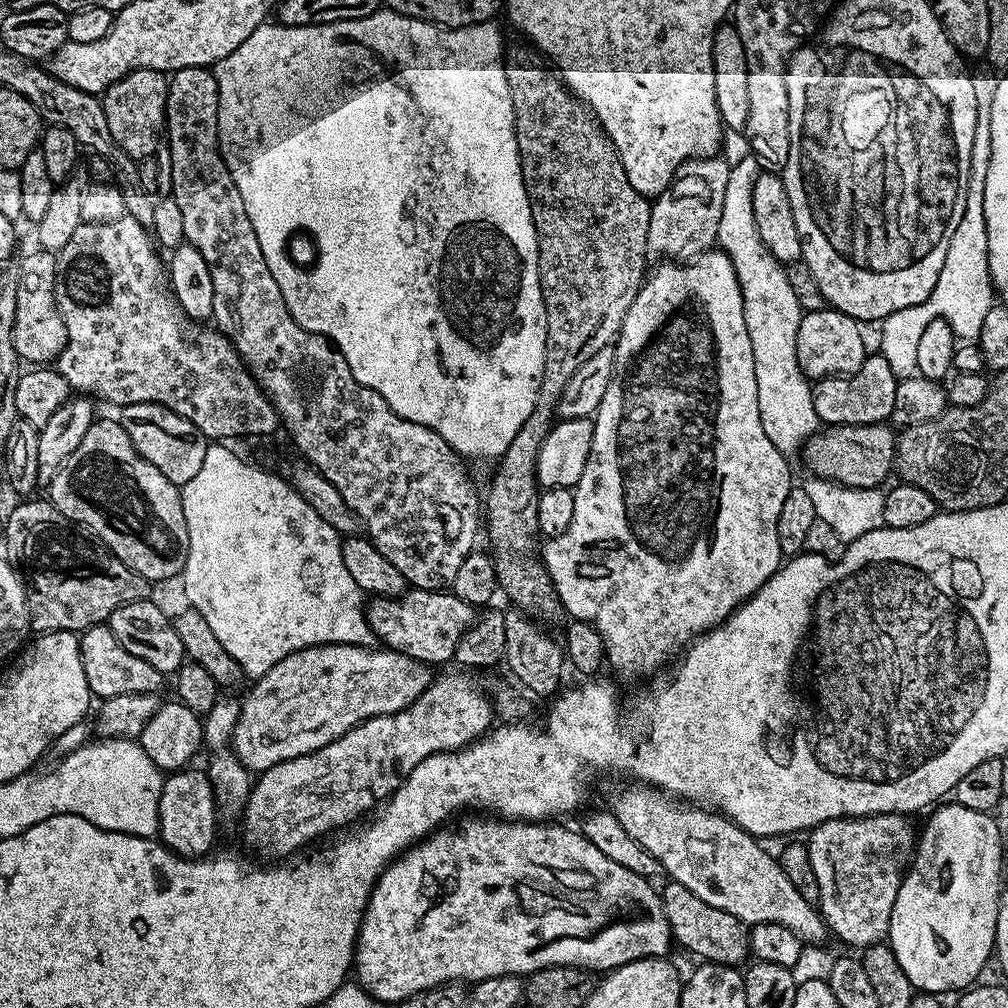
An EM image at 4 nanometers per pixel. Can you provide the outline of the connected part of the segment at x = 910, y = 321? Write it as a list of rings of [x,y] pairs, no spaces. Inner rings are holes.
[[[981,102],[978,106],[978,118],[974,126],[974,150],[970,150],[970,178],[966,186],[966,210],[962,210],[962,222],[954,229],[954,238],[950,238],[950,250],[946,250],[946,262],[942,266],[940,285],[926,302],[898,310],[890,314],[879,325],[879,355],[890,362],[897,378],[917,375],[918,341],[922,339],[922,330],[930,322],[945,319],[952,325],[955,335],[961,341],[972,342],[979,337],[986,310],[994,302],[992,275],[988,265],[988,239],[986,238],[986,214],[984,213],[984,183],[986,166],[990,166],[990,103]]]

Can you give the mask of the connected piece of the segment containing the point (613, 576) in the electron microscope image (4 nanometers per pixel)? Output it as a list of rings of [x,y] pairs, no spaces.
[[[709,250],[703,252],[695,260],[657,264],[660,265],[657,266],[656,273],[653,276],[651,273],[640,287],[640,293],[634,298],[634,302],[620,327],[620,334],[614,341],[616,371],[612,373],[612,380],[602,394],[602,402],[594,417],[593,445],[590,446],[589,460],[586,462],[585,472],[582,474],[581,480],[574,487],[574,518],[570,518],[570,526],[566,526],[562,535],[545,539],[542,544],[544,566],[548,569],[550,578],[554,582],[554,588],[560,598],[561,609],[565,613],[569,612],[569,617],[572,620],[585,620],[601,632],[604,636],[607,663],[610,668],[612,664],[613,670],[621,672],[624,676],[648,676],[655,668],[662,667],[676,651],[679,653],[693,638],[707,632],[709,628],[715,628],[717,624],[723,624],[744,601],[751,598],[782,567],[782,557],[778,546],[778,514],[782,514],[782,502],[786,502],[786,494],[790,494],[790,490],[794,487],[792,472],[788,469],[789,457],[785,453],[779,452],[774,446],[774,442],[770,442],[770,438],[766,438],[766,430],[762,430],[762,418],[758,414],[758,382],[754,378],[754,350],[750,346],[750,334],[746,330],[742,290],[738,278],[734,274],[734,266],[728,253]]]

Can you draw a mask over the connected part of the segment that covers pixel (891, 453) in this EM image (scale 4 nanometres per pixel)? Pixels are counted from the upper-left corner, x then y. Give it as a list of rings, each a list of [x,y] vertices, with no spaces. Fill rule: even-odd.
[[[887,423],[863,424],[862,426],[850,426],[849,424],[834,424],[821,427],[804,444],[802,457],[808,463],[813,477],[822,480],[831,480],[834,484],[850,486],[851,488],[880,488],[883,480],[893,475],[896,466],[896,441],[897,433],[888,429]]]

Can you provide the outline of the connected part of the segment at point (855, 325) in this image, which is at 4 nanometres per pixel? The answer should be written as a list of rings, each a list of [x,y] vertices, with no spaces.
[[[824,307],[817,312],[804,312],[798,326],[798,366],[809,381],[826,376],[851,376],[862,366],[866,355],[861,321],[850,318],[834,308]]]

